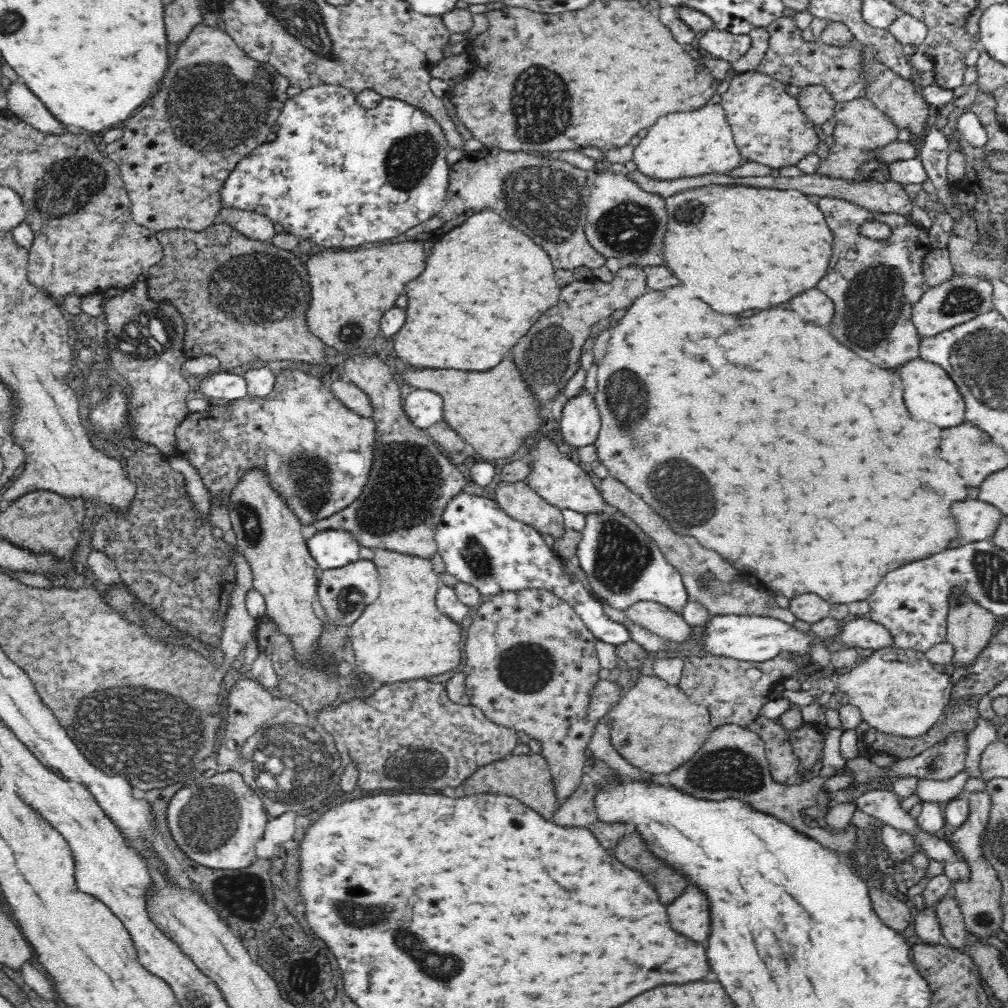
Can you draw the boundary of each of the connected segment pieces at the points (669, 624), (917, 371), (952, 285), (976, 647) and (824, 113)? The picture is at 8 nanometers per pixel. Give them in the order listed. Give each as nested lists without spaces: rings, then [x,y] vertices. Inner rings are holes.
[[[638,601],[624,611],[632,622],[668,641],[681,643],[694,640],[691,626],[683,616],[660,603]]]
[[[922,357],[910,360],[898,370],[898,376],[904,384],[904,402],[910,410],[914,420],[926,420],[940,428],[952,428],[962,424],[964,418],[964,400],[956,388],[956,384],[948,378],[948,374],[931,362],[926,362]]]
[[[954,273],[947,281],[928,287],[926,292],[923,292],[920,300],[912,307],[911,319],[921,337],[934,336],[954,325],[972,320],[978,313],[994,309],[993,286],[990,281],[964,273],[962,275]]]
[[[955,589],[949,600],[945,640],[954,647],[951,668],[970,666],[993,637],[995,615]]]
[[[819,84],[803,86],[797,97],[800,109],[814,124],[822,126],[834,116],[836,101],[831,94]]]

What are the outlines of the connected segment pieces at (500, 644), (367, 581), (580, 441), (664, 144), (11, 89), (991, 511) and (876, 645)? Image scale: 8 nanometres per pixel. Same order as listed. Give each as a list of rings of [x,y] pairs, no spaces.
[[[524,588],[516,592],[500,592],[475,608],[476,615],[466,632],[464,660],[466,694],[471,704],[482,709],[488,720],[525,732],[538,739],[541,755],[550,769],[556,796],[560,802],[574,792],[584,775],[586,748],[597,720],[588,719],[590,694],[600,678],[601,666],[594,645],[596,639],[564,599],[543,588]]]
[[[360,559],[340,568],[332,568],[322,572],[316,598],[332,624],[347,630],[362,614],[362,610],[378,598],[378,570],[371,560]]]
[[[585,388],[567,400],[561,416],[560,429],[568,445],[576,449],[595,445],[601,418],[595,397]]]
[[[707,104],[696,112],[660,116],[658,122],[648,128],[646,138],[634,148],[632,160],[638,171],[658,180],[724,174],[744,163],[720,104]]]
[[[20,80],[6,83],[4,89],[8,98],[7,112],[16,115],[44,134],[69,132],[66,125],[56,120],[50,110]]]
[[[980,500],[958,502],[954,504],[952,514],[956,518],[958,532],[964,538],[964,543],[990,540],[1004,516],[998,508]]]
[[[856,618],[842,626],[842,632],[838,634],[833,648],[839,645],[848,647],[871,648],[874,651],[892,647],[893,638],[881,624],[870,619]]]

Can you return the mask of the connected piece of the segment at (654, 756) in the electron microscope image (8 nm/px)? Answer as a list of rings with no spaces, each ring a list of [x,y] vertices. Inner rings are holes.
[[[642,675],[636,684],[622,695],[616,706],[606,715],[612,720],[609,728],[611,743],[622,758],[626,758],[629,766],[640,770],[650,770],[650,773],[666,779],[668,772],[680,768],[686,760],[690,760],[706,742],[709,732],[713,729],[709,710],[704,705],[696,706],[688,700],[687,694],[676,685],[671,685],[661,678]]]

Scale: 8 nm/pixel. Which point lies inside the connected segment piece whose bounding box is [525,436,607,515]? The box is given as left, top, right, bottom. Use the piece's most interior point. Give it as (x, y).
(560, 482)

